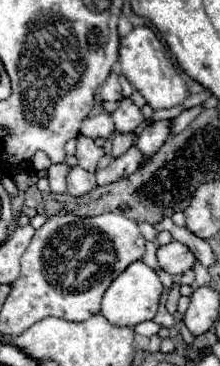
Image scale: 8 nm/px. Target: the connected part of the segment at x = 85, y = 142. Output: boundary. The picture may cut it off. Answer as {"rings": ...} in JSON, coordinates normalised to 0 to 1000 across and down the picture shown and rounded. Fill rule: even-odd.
{"rings":[[[359,369],[359,374],[350,374],[350,413],[341,413],[341,429],[350,429],[350,440],[359,440],[359,451],[368,451],[377,462],[432,467],[441,440],[468,429],[468,407],[441,402],[414,374]]]}

